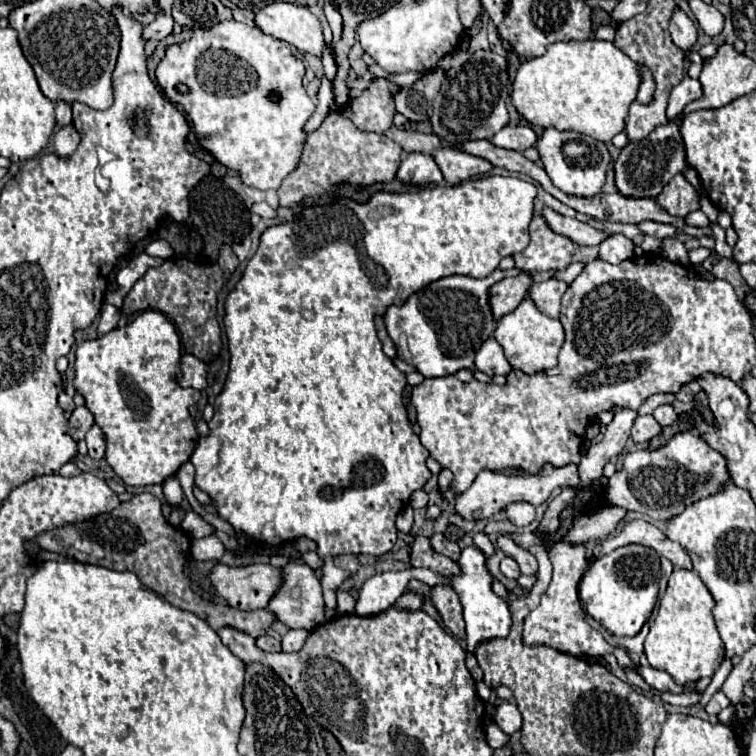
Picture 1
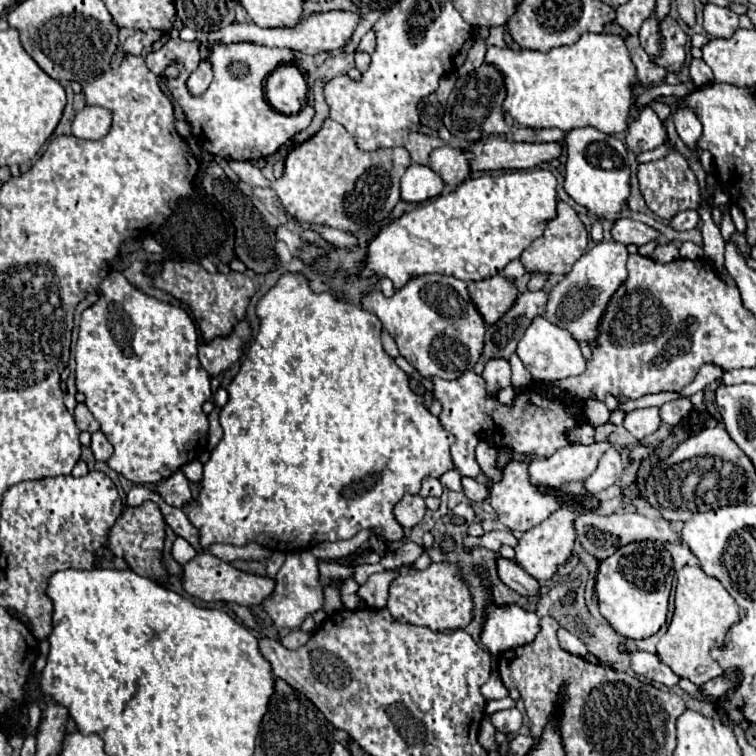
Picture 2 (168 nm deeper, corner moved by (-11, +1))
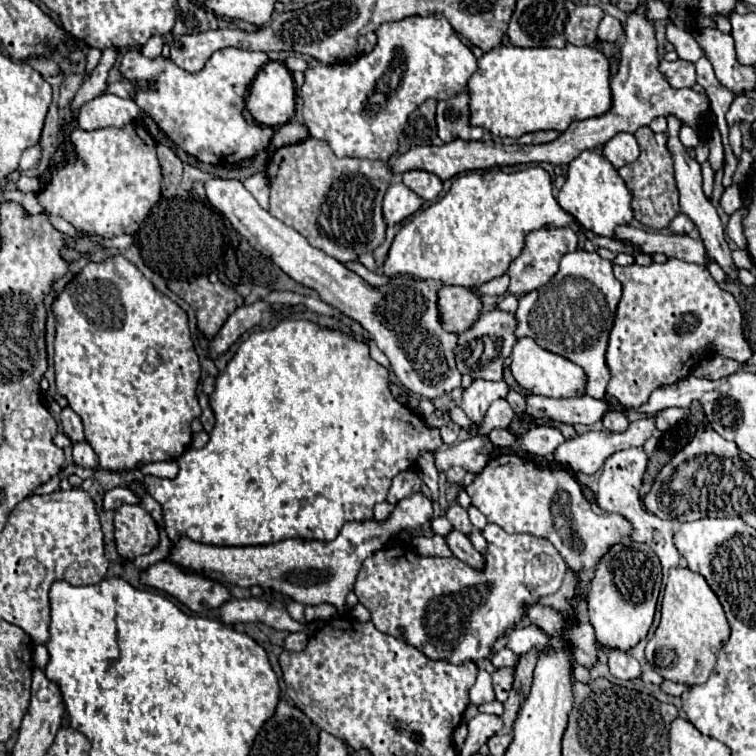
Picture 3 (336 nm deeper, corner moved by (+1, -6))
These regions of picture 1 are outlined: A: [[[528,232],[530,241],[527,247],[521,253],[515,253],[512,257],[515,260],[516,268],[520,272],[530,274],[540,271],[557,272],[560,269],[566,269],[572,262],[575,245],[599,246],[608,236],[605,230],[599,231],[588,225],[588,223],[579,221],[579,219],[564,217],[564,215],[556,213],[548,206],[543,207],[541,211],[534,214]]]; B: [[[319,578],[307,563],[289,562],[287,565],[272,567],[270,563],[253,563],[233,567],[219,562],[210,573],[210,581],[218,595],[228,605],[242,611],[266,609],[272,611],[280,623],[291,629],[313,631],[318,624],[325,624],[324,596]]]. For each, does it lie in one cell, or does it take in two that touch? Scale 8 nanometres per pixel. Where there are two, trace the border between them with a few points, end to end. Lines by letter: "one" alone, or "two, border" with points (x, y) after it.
A: two, border (536, 214), (553, 231), (563, 234), (574, 245)
B: two, border (282, 568), (282, 582), (266, 604), (267, 607)

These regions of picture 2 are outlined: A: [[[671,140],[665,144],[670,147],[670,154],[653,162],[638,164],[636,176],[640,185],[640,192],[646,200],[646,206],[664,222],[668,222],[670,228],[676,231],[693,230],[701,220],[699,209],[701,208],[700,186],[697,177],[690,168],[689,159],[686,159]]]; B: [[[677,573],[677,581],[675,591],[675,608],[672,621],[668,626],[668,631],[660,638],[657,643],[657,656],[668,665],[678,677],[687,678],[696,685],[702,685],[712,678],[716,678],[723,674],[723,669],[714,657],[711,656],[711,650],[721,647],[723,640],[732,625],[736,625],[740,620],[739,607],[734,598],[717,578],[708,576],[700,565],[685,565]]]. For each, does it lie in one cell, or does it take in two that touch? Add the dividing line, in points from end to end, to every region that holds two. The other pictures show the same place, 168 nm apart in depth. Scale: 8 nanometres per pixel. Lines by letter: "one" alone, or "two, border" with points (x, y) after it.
A: two, border (698, 209), (684, 209), (667, 221)
B: one

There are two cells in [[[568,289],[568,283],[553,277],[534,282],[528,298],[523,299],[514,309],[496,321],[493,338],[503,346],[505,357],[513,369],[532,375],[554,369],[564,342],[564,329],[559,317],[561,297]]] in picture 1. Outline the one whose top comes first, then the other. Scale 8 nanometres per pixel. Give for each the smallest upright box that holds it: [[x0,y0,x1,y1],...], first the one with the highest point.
[[528,277,568,317],[493,298,564,375]]

